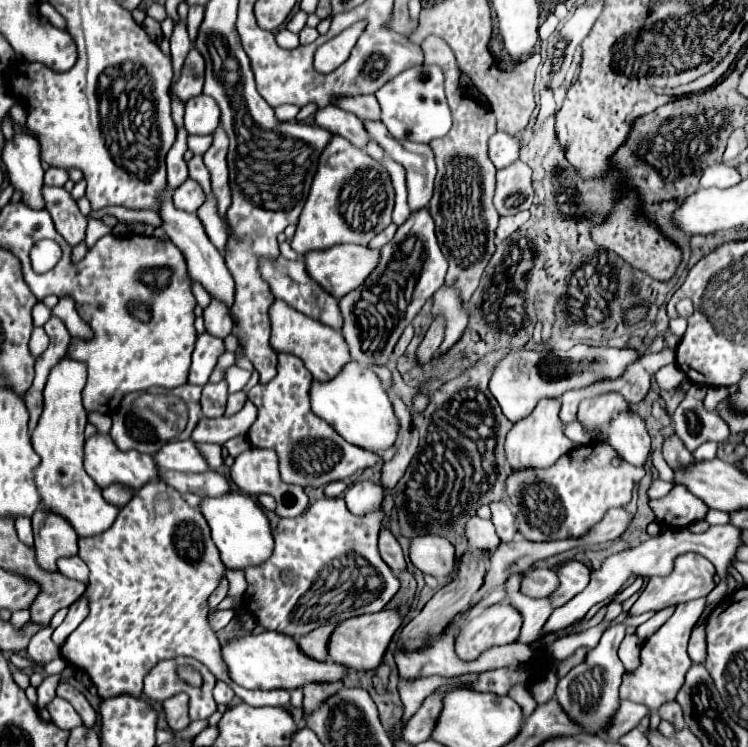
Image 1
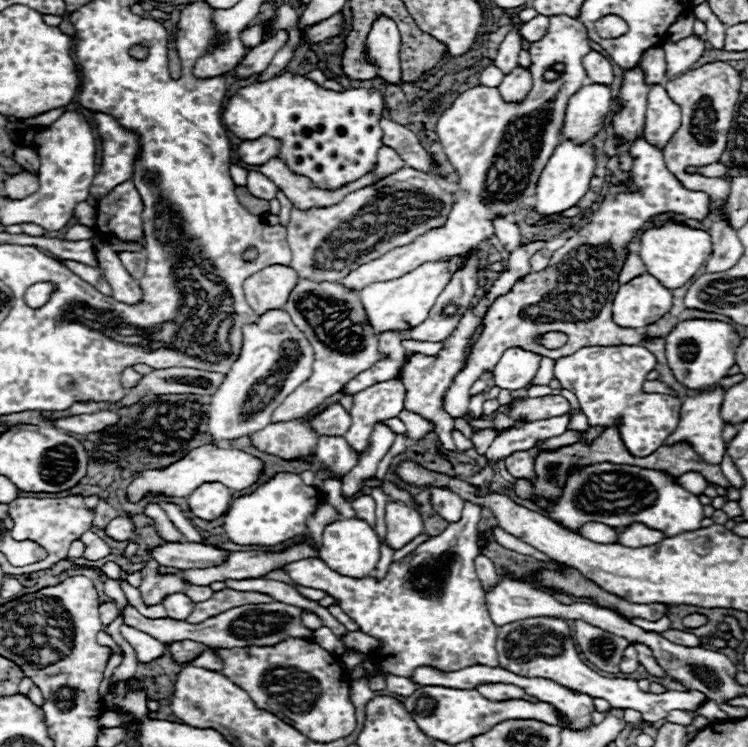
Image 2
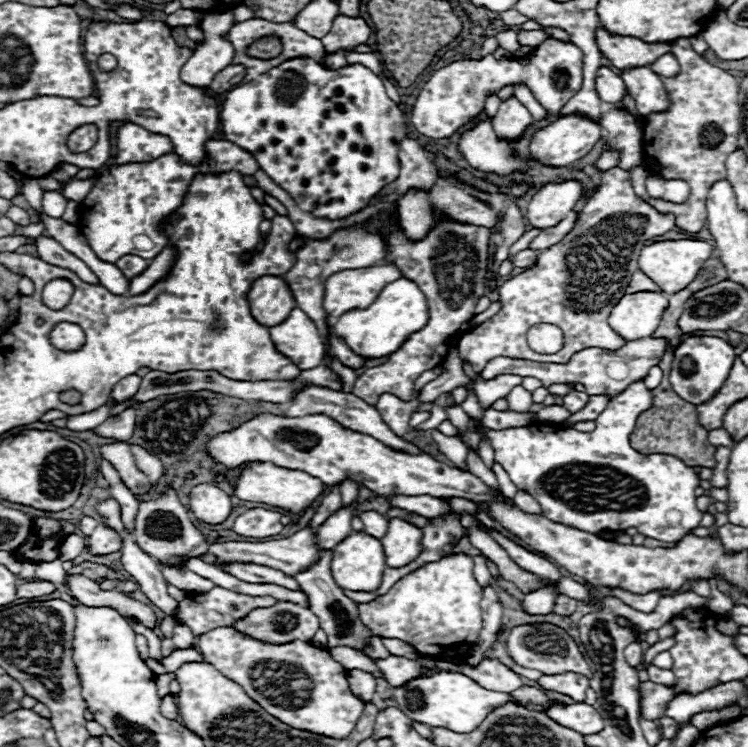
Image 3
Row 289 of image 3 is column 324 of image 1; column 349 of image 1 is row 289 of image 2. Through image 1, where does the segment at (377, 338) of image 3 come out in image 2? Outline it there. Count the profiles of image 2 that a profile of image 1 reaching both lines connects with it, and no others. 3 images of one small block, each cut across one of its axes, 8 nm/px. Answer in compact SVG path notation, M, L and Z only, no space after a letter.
M454 256L450 262L426 262L422 266L418 266L416 270L404 274L398 280L390 280L390 282L376 282L366 286L360 292L360 300L362 306L366 310L366 318L370 322L370 326L374 326L374 332L380 336L386 330L412 330L416 326L420 326L428 314L430 308L434 306L438 294L442 292L442 288L446 286L446 282L450 280L450 276L454 274L454 270L458 268L458 256Z

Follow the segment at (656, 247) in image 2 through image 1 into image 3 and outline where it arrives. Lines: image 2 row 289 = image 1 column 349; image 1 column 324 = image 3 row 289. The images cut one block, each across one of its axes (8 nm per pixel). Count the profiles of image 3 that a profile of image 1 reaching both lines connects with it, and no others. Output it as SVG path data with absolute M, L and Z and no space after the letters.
M662 240L662 242L644 246L640 252L638 264L640 264L640 270L662 288L662 292L676 294L696 278L698 270L706 262L706 258L712 256L712 252L714 252L712 244L704 240Z

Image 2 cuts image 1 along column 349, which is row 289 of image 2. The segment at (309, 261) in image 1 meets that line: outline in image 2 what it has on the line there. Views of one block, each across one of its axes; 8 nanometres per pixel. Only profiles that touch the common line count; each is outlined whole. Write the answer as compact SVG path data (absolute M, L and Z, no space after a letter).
M268 266L266 270L246 278L244 294L252 310L260 316L268 310L282 308L296 284L298 274L290 266Z

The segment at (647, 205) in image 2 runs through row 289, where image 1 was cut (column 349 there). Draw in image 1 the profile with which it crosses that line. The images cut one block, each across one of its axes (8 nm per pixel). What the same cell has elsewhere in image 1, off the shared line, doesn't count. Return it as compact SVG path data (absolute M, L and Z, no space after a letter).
M324 498L314 502L304 514L296 518L282 518L274 530L276 546L270 562L266 562L266 566L246 570L248 610L266 630L282 632L292 638L306 636L324 624L336 624L360 614L380 612L400 588L400 580L378 554L376 540L380 528L382 512L352 516L344 504L344 498Z

